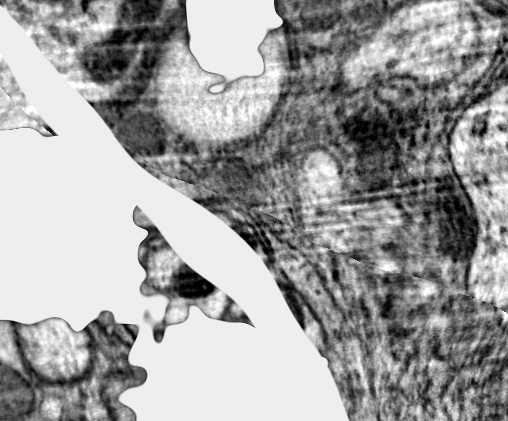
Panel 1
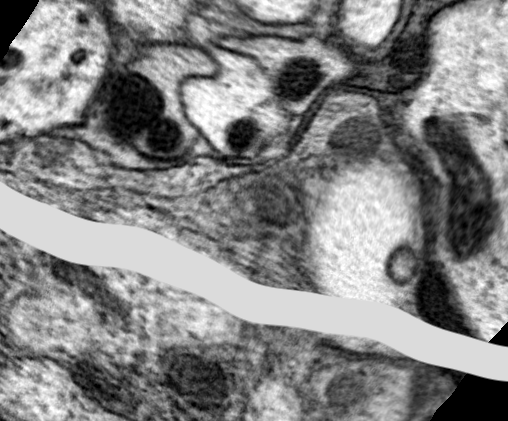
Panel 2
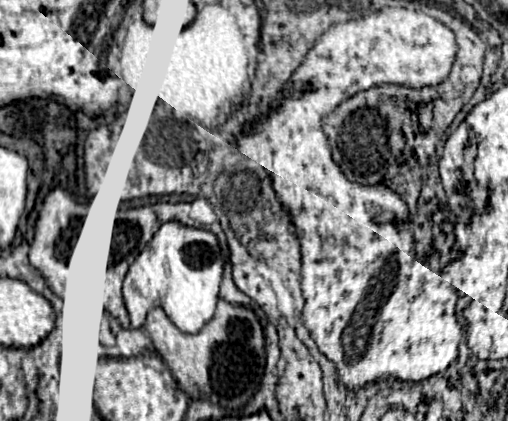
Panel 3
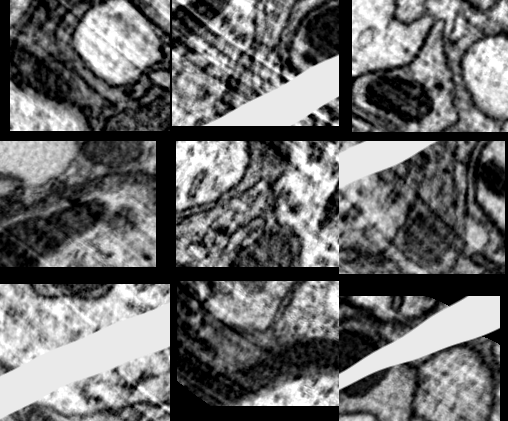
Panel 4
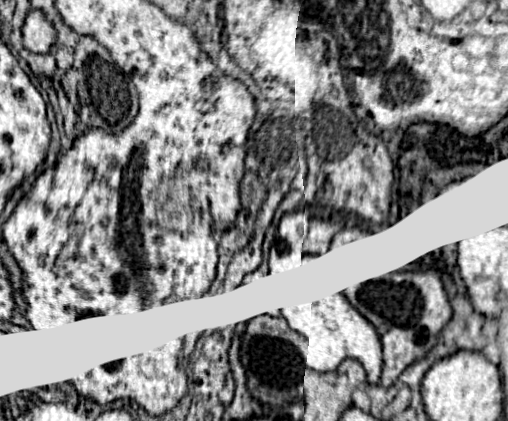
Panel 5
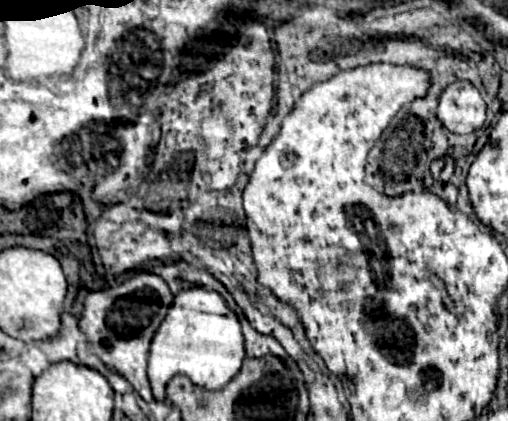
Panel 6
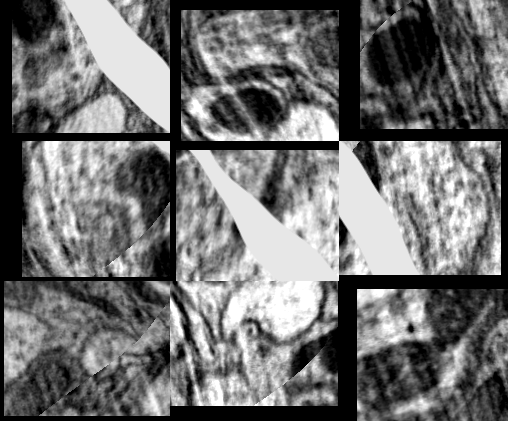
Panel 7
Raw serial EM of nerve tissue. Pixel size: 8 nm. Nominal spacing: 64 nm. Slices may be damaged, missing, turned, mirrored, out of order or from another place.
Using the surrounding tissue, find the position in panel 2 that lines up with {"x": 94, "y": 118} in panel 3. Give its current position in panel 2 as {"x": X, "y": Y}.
{"x": 388, "y": 107}

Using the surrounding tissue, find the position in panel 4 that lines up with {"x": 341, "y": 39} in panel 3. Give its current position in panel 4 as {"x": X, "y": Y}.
{"x": 74, "y": 398}

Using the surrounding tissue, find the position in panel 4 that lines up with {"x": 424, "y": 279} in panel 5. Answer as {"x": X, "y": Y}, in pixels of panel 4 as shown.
{"x": 415, "y": 124}

